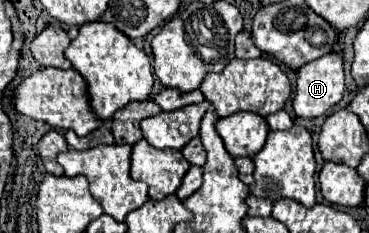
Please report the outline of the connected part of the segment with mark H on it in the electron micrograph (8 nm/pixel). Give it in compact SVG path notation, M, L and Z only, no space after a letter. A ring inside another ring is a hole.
M331 52L307 62L297 72L293 112L301 118L317 118L331 110L345 92L345 72L339 54Z

